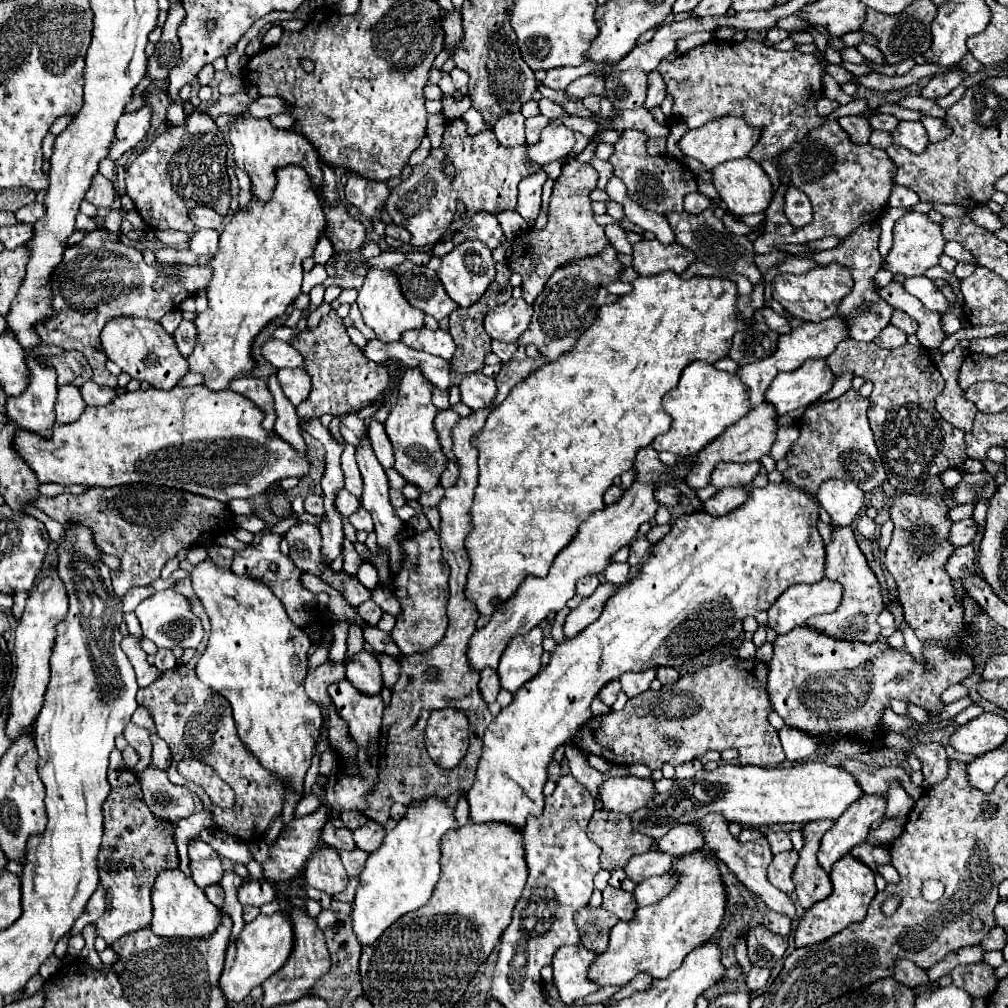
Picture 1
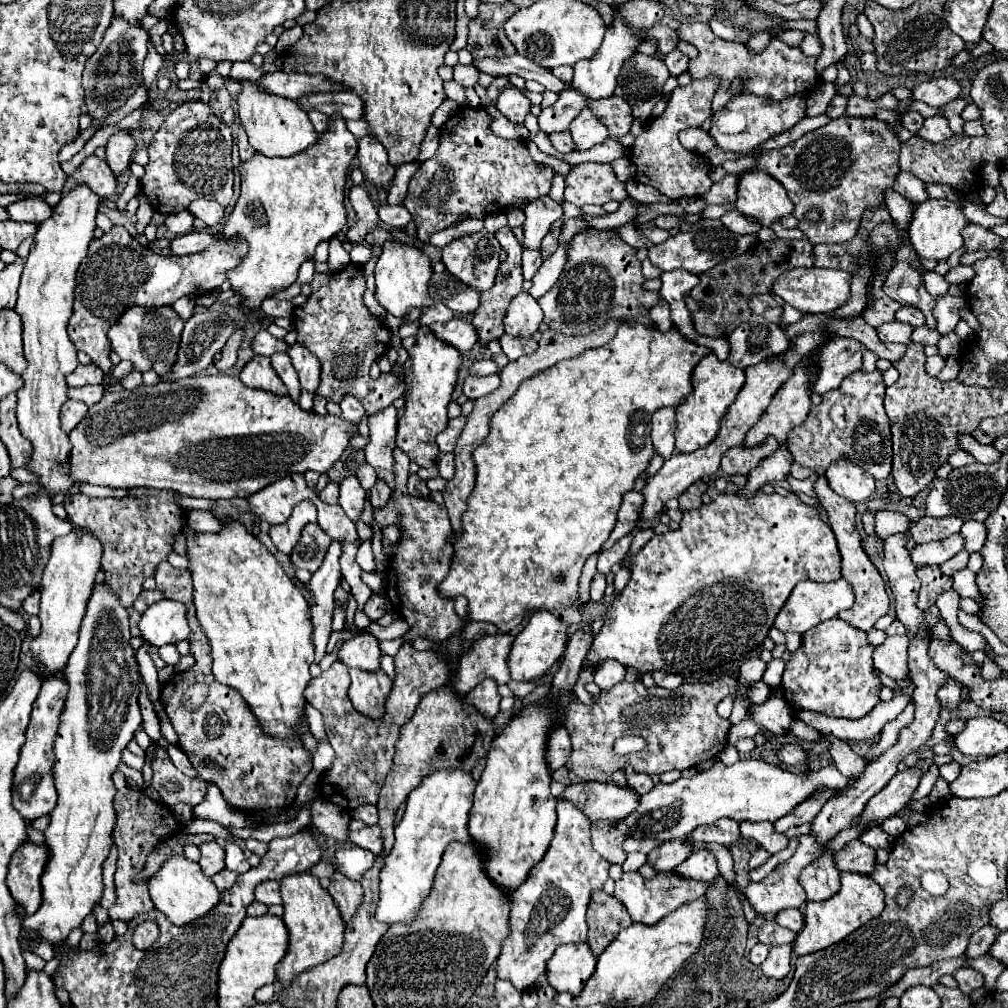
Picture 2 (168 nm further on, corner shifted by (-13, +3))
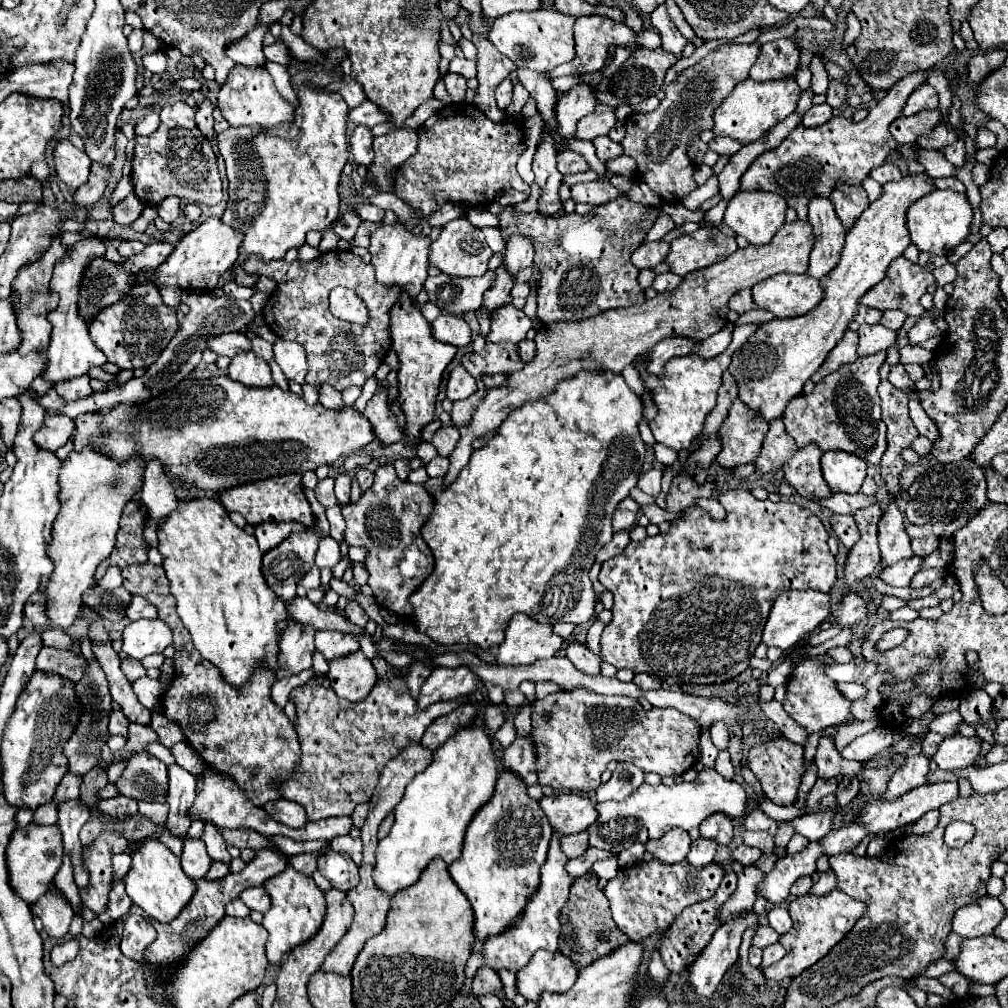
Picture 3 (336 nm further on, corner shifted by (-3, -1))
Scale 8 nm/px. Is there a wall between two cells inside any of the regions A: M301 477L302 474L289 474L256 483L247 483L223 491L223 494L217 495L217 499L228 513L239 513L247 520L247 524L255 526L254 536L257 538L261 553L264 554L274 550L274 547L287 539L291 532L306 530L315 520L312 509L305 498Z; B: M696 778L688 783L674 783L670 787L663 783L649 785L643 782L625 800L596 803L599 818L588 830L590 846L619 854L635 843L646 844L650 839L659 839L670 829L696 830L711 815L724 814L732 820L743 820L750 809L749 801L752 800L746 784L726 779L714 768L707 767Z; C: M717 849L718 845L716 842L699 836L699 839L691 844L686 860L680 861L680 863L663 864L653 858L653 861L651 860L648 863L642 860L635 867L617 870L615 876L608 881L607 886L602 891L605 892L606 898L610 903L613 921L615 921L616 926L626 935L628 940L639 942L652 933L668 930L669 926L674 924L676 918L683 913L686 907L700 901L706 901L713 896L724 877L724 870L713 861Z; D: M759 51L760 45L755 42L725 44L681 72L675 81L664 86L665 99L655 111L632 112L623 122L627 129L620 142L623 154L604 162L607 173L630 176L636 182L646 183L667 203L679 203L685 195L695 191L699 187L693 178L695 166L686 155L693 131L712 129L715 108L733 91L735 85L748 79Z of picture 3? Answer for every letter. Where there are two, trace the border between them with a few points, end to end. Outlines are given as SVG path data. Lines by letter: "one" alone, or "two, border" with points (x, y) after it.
A: two, border (255, 526), (263, 521), (290, 519), (301, 522), (306, 527)
B: one
C: two, border (685, 860), (695, 868), (701, 868), (713, 863)
D: two, border (623, 154), (626, 154), (635, 162), (633, 176)

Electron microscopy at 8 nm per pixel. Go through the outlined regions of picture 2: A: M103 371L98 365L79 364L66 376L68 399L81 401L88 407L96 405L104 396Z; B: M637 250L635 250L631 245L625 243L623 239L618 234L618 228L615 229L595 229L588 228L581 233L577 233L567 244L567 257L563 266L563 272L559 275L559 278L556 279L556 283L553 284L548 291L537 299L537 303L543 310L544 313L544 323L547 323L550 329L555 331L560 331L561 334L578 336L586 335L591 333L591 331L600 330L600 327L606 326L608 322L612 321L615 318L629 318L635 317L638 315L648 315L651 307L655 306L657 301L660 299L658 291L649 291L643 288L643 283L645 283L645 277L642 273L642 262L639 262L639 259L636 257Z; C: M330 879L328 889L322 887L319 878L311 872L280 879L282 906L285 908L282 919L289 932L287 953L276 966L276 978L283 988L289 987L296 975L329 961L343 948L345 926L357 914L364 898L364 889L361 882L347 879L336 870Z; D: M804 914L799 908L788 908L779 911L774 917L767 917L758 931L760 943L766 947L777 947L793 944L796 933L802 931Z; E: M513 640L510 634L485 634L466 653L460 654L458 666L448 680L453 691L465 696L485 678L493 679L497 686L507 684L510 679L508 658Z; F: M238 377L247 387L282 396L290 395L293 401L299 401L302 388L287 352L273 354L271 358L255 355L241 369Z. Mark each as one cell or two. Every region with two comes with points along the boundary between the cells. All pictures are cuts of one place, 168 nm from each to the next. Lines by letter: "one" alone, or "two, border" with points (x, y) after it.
A: two, border (101, 384), (84, 385), (68, 387)
B: one
C: two, border (328, 889), (337, 907), (345, 924)
D: two, border (774, 917), (779, 924), (795, 933)
E: one
F: two, border (270, 358), (270, 364), (286, 387), (288, 394)

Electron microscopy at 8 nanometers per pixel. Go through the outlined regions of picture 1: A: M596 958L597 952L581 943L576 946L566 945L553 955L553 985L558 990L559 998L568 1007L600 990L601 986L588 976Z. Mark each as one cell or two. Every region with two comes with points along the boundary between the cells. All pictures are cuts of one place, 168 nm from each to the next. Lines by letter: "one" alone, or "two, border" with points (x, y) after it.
A: one

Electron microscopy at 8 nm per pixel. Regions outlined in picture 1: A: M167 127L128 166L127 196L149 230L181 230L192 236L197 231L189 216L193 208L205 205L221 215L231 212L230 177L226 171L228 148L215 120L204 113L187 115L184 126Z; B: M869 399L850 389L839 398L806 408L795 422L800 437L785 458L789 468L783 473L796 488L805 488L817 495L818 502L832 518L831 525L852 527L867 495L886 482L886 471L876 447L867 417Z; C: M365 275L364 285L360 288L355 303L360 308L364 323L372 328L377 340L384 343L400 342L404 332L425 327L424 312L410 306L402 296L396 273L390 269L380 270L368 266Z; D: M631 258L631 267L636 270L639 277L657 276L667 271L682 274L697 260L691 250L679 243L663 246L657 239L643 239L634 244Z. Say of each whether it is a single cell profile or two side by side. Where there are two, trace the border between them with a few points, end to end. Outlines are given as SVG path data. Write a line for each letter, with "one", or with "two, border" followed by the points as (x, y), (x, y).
A: one
B: two, border (817, 495), (818, 488), (827, 479), (853, 481), (866, 495)
C: one
D: one

